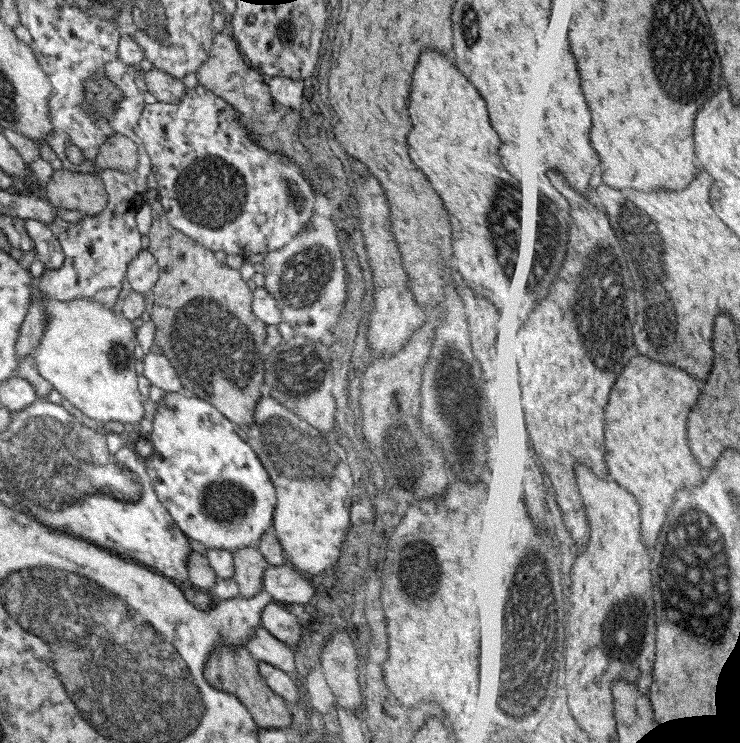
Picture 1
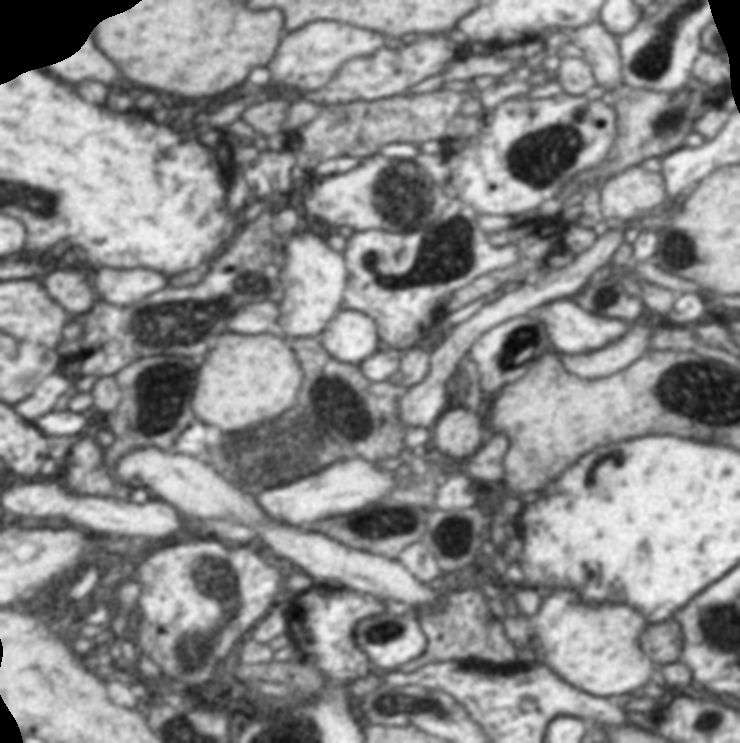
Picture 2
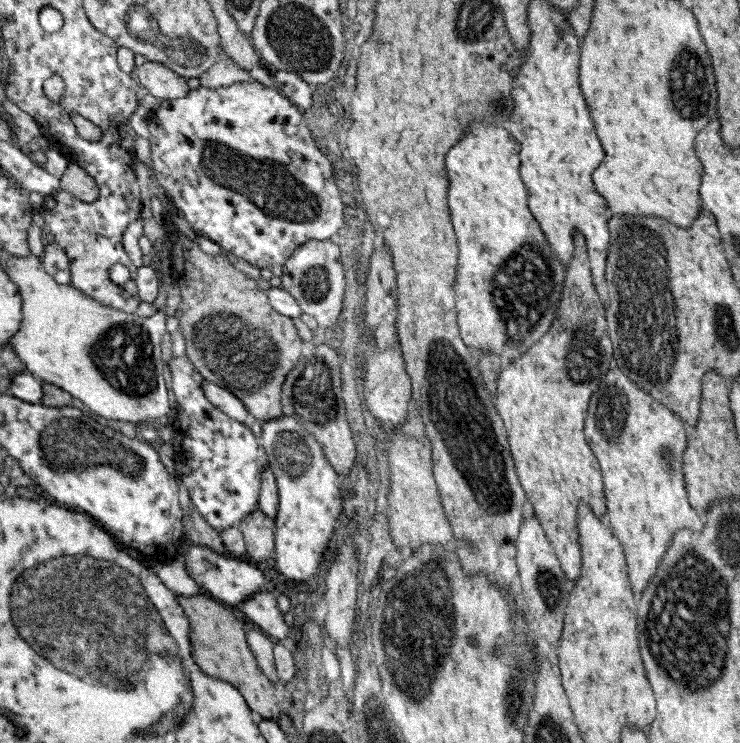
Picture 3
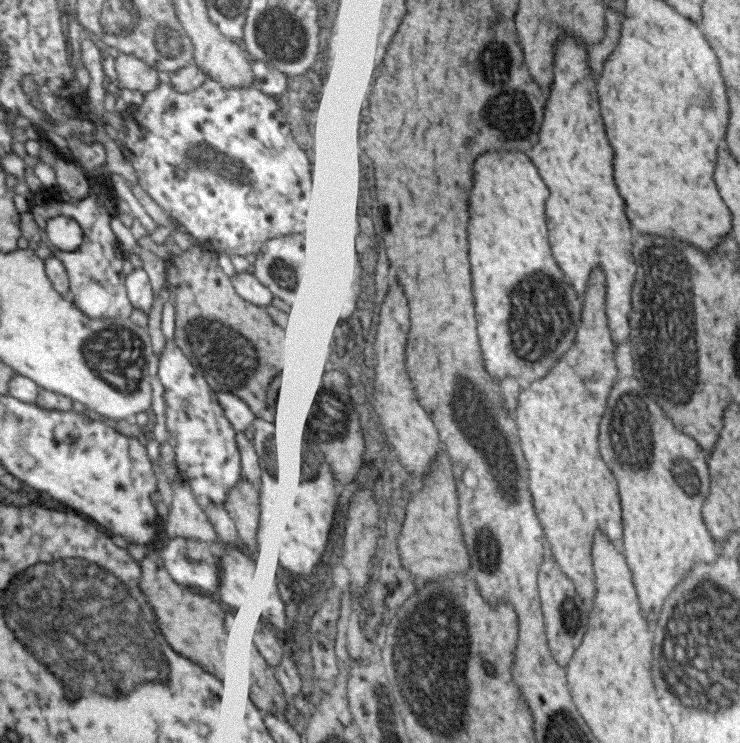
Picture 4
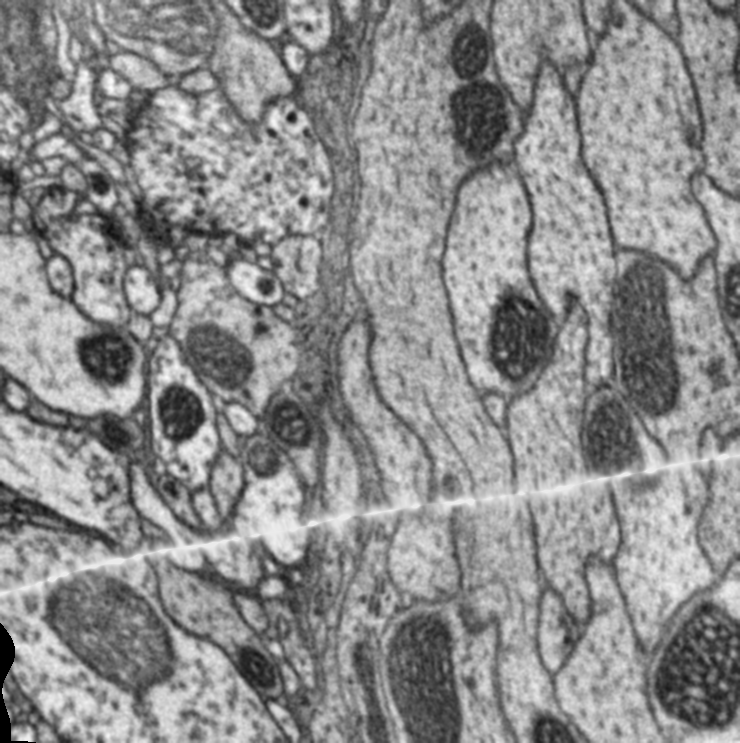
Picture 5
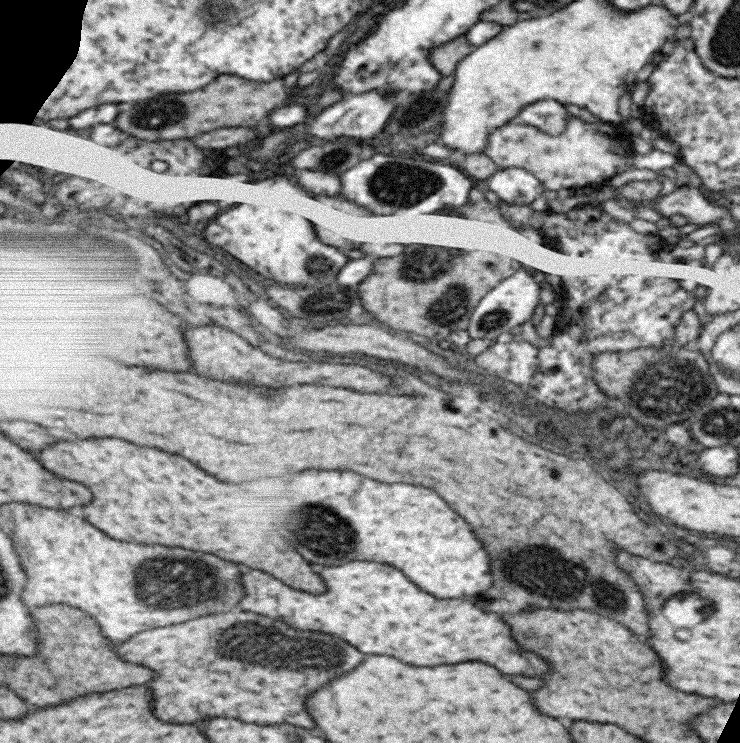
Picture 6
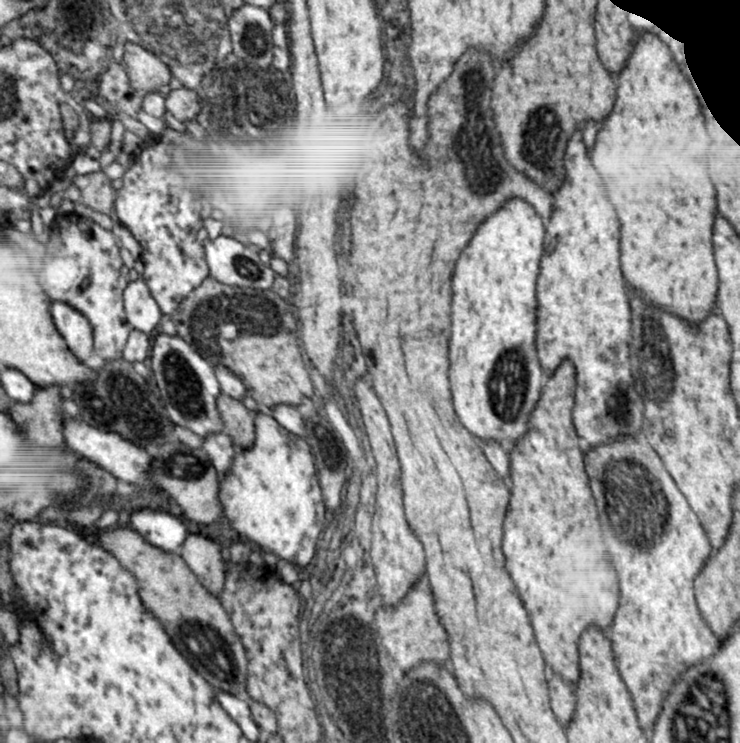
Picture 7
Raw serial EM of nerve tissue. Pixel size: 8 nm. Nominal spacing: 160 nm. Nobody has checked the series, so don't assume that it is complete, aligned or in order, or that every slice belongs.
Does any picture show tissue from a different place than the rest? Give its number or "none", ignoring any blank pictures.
2

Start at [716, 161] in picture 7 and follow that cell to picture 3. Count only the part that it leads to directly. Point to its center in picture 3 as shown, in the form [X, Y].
[739, 65]

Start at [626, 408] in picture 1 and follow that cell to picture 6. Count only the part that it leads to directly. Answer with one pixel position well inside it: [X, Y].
[65, 558]

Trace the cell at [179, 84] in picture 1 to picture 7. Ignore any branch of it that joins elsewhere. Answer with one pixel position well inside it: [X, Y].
[146, 72]

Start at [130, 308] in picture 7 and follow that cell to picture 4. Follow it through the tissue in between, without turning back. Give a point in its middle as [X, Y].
[138, 287]

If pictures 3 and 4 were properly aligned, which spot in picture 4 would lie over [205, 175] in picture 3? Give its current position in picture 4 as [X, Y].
[187, 172]

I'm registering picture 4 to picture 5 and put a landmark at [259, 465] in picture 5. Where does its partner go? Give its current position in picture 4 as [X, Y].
[271, 463]

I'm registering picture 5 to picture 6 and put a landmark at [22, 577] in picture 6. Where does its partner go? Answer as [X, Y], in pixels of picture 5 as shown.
[695, 623]

